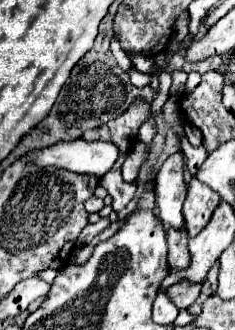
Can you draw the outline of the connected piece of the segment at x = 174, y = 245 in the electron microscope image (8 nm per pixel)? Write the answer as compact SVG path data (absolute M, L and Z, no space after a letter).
M170 228L166 234L168 266L182 270L190 262L190 258L188 258L188 236L184 234L184 228L180 228L180 230Z

